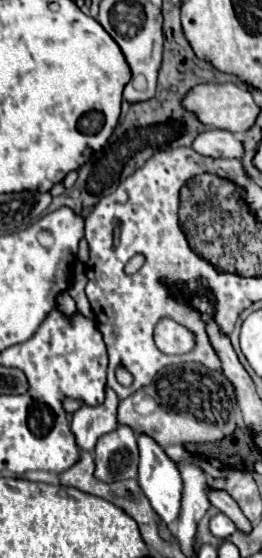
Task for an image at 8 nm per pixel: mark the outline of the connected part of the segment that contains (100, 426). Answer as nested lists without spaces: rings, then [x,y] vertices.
[[[106,387],[106,401],[102,405],[80,407],[74,413],[70,429],[72,429],[72,433],[76,437],[76,445],[80,449],[92,453],[100,435],[110,433],[118,427],[116,407],[118,407],[118,397],[110,387]]]

